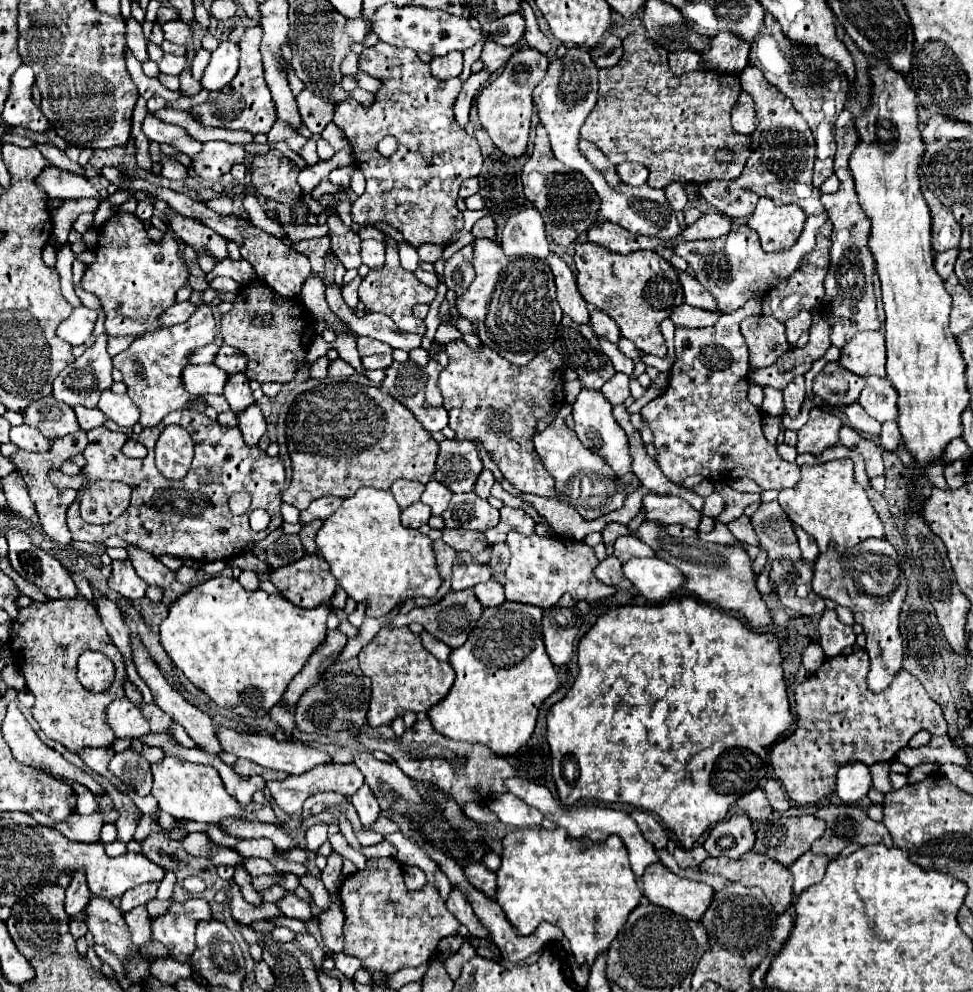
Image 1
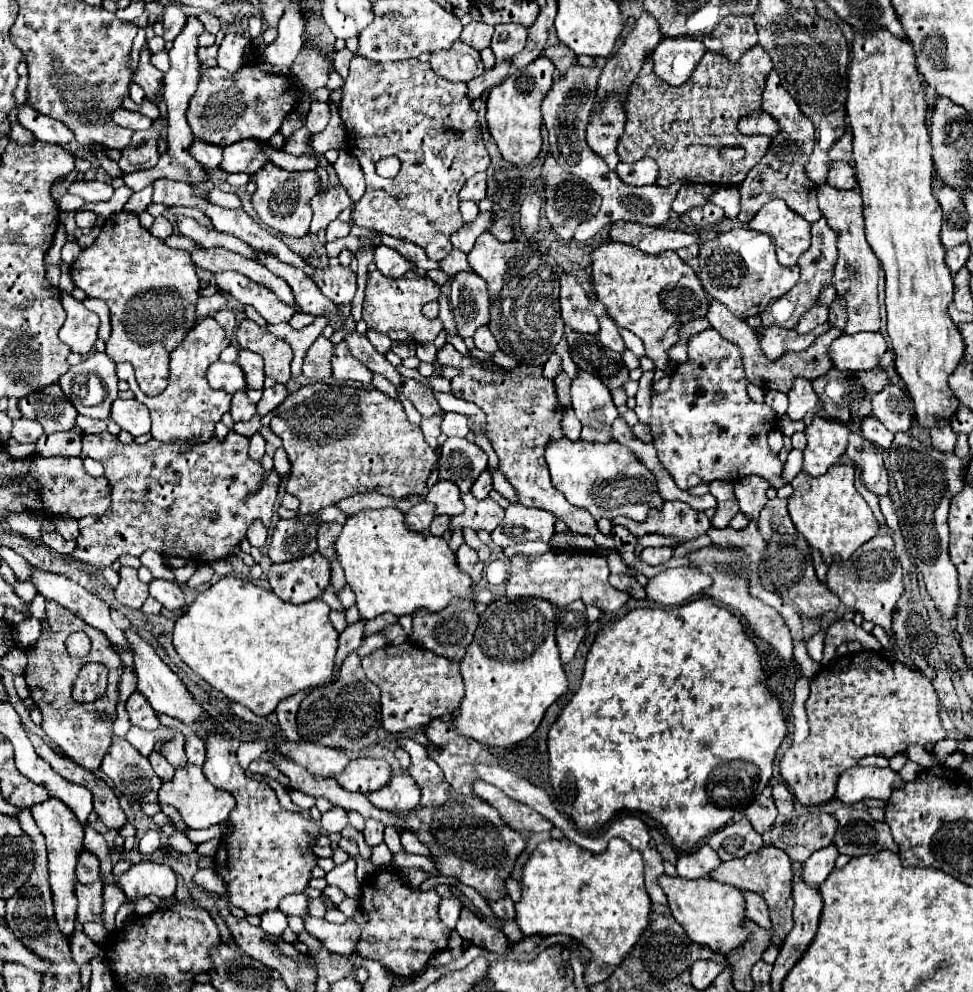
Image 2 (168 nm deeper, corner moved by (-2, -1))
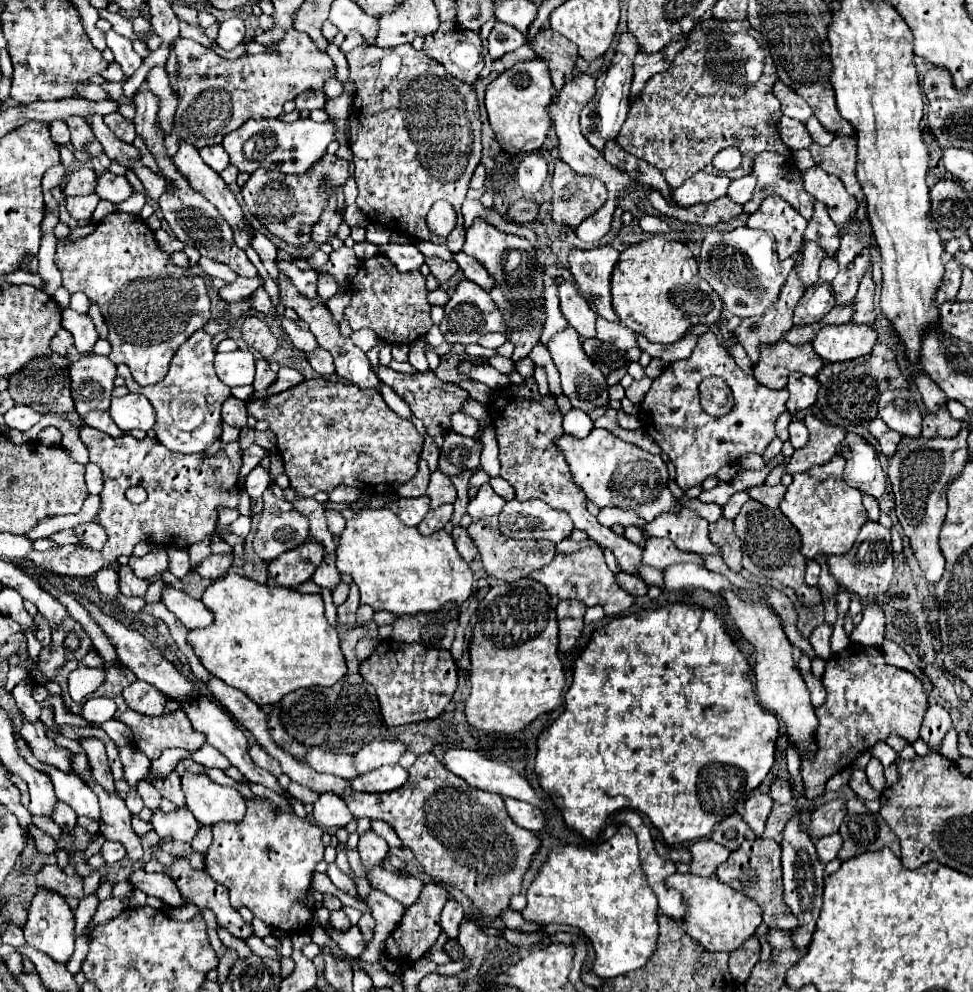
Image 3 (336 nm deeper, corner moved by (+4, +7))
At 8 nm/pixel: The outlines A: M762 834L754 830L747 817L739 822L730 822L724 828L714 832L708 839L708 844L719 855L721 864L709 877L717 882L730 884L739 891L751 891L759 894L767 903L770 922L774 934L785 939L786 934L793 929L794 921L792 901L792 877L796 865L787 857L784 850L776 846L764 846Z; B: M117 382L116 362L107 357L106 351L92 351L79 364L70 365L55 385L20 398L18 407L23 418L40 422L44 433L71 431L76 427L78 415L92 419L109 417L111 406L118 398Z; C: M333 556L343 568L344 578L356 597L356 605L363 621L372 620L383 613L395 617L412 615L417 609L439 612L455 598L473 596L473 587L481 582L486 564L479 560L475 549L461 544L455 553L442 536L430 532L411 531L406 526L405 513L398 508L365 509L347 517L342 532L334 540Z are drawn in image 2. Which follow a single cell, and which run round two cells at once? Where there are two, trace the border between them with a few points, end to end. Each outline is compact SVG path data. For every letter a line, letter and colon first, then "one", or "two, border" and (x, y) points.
A: two, border (763, 846), (743, 857), (722, 861)
B: two, border (58, 383), (62, 393), (70, 401), (78, 414)
C: two, border (454, 553), (456, 565), (470, 577), (472, 587)

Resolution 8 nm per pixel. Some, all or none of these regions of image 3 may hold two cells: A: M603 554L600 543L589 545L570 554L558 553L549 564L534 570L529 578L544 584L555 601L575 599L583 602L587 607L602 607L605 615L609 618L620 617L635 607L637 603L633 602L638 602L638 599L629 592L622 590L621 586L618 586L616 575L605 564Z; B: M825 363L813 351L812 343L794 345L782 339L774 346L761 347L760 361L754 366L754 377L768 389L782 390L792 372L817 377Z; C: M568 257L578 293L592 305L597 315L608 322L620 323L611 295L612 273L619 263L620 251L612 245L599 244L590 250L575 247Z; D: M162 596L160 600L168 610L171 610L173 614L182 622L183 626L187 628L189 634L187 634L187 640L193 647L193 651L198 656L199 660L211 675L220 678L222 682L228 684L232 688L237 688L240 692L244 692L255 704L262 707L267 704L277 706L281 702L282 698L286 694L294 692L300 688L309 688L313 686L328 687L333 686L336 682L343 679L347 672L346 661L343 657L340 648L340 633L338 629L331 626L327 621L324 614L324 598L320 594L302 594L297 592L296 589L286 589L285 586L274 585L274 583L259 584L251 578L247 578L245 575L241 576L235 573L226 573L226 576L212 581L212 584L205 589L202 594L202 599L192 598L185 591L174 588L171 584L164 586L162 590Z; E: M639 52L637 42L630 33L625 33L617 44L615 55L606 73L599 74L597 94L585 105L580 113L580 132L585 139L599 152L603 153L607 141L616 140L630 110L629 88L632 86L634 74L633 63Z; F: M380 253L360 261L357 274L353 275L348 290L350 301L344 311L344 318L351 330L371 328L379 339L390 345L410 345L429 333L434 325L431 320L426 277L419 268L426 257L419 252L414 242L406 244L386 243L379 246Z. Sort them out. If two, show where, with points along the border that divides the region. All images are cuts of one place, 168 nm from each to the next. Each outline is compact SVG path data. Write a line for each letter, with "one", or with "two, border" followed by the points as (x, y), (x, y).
A: one
B: one
C: one
D: two, border (202, 599), (202, 603), (213, 614), (213, 621), (208, 625), (189, 631)
E: one
F: two, border (380, 253), (401, 271), (418, 270)

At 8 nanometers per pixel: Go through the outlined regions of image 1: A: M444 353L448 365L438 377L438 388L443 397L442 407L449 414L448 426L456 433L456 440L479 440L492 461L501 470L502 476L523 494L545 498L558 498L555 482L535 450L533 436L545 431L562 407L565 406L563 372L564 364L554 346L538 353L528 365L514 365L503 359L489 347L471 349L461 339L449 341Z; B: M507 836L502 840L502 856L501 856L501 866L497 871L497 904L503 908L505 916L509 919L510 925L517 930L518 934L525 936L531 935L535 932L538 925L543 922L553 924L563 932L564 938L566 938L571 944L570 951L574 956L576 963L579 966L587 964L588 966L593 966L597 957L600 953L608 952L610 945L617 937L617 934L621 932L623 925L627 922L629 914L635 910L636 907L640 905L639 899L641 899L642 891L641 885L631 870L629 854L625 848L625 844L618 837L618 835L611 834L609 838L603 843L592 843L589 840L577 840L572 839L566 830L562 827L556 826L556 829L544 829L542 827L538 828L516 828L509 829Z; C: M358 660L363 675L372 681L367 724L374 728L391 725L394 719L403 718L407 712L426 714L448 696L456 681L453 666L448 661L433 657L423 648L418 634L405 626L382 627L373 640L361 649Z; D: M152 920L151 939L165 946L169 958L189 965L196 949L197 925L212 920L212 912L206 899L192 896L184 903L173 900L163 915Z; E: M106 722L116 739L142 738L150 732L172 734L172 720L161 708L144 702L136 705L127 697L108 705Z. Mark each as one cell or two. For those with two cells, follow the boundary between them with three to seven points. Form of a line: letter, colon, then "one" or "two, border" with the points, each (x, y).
A: one
B: one
C: one
D: one
E: two, border (138, 705), (144, 718), (149, 723), (150, 731)

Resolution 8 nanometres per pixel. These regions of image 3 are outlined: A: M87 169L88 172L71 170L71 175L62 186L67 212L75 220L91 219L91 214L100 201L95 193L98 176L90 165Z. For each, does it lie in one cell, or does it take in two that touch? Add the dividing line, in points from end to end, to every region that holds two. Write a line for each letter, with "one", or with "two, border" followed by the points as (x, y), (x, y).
A: two, border (94, 193), (79, 195), (65, 197)

